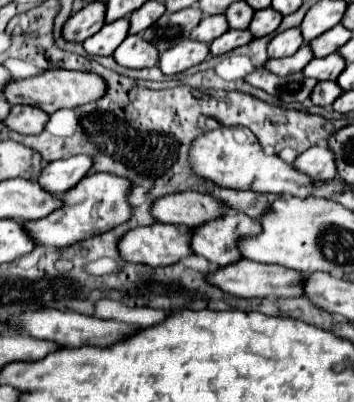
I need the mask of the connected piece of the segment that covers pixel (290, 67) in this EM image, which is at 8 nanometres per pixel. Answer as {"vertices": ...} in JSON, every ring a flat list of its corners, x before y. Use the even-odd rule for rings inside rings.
{"vertices":[[302,45,294,55,282,57,282,59,268,59,262,67,276,73,276,75,280,75,280,77,284,77,284,75,302,71,310,63,312,57,314,55,312,55,312,51,308,51,308,45]]}

